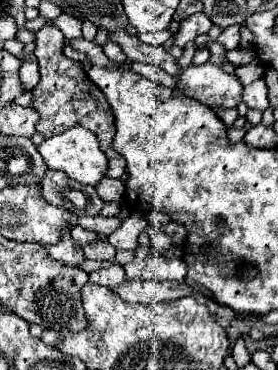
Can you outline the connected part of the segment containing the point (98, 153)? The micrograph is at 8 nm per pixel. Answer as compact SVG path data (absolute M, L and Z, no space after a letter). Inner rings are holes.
M73 127L63 131L61 135L49 137L45 139L39 147L39 153L45 161L45 165L49 169L59 169L63 173L69 175L69 179L77 181L77 183L85 183L85 185L97 185L101 177L105 177L105 169L107 169L107 157L99 147L99 141L95 137L95 133L83 129L83 127Z

